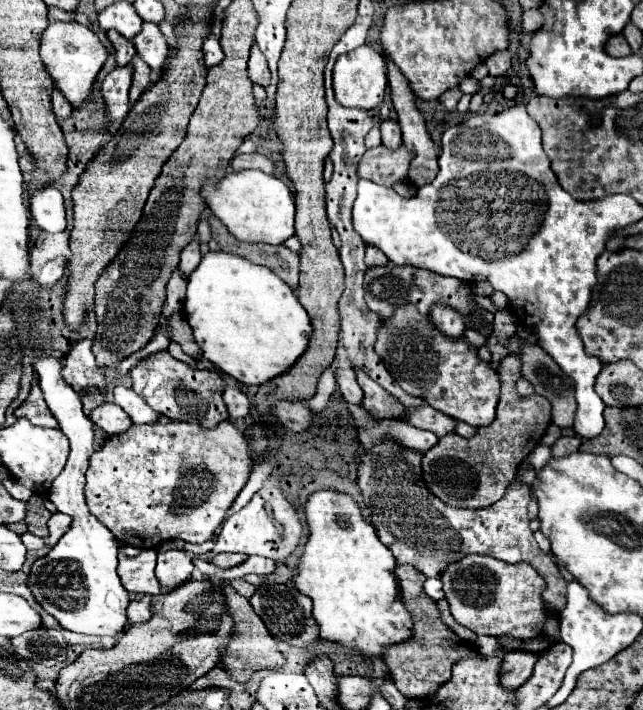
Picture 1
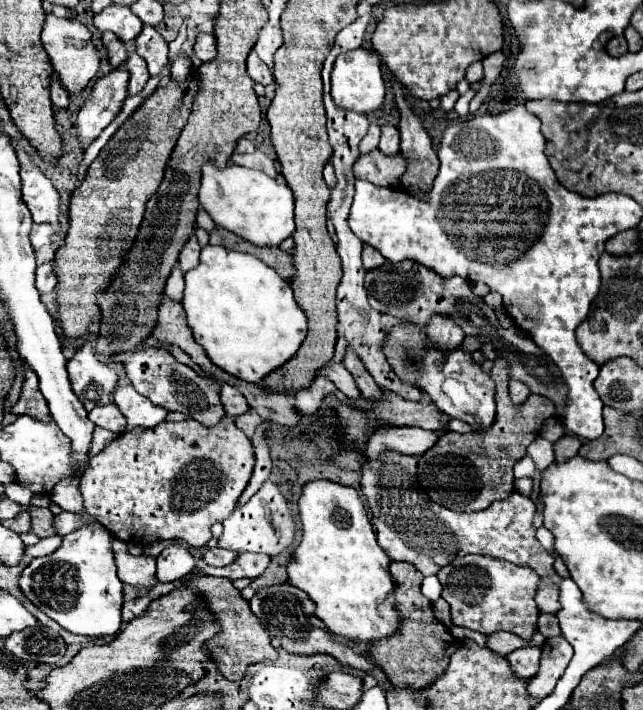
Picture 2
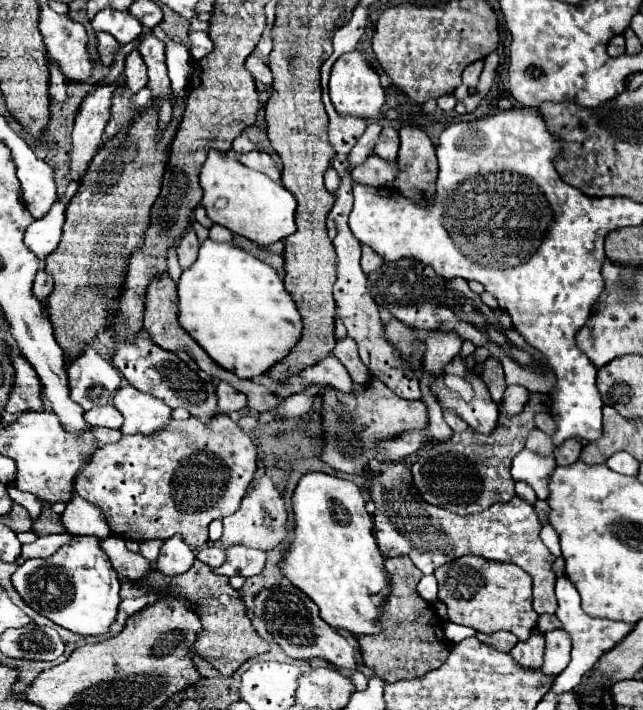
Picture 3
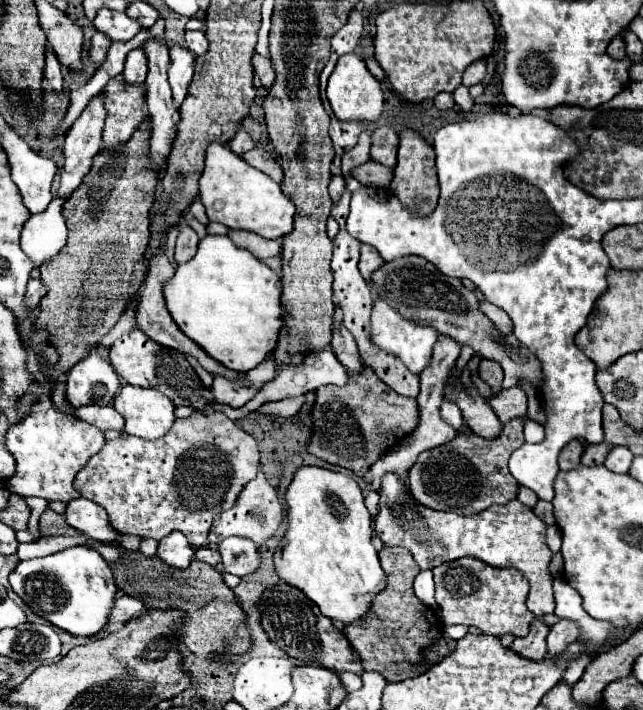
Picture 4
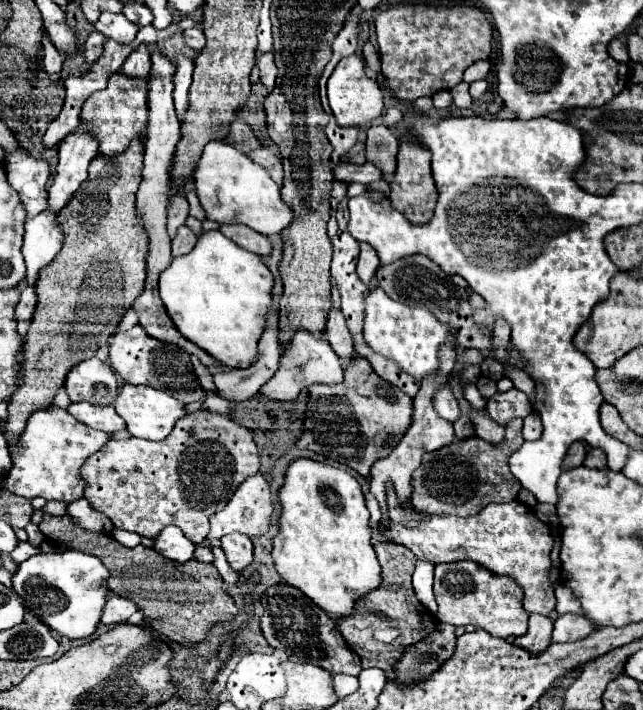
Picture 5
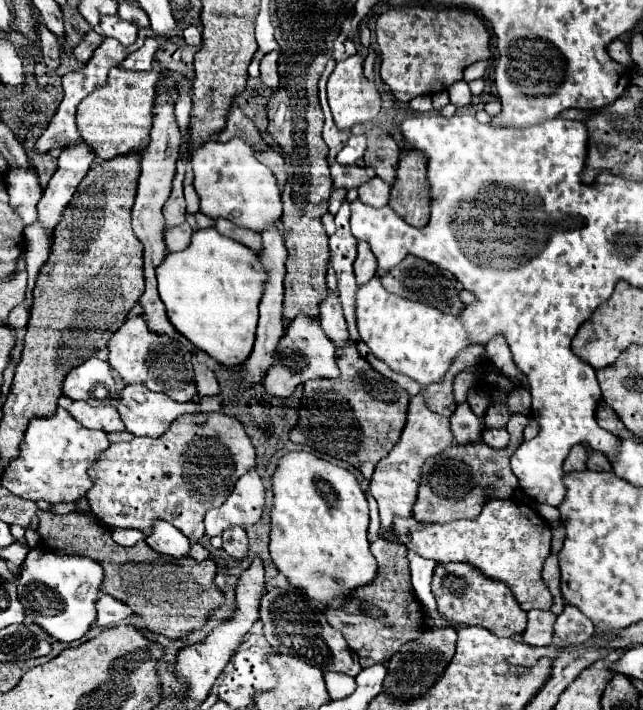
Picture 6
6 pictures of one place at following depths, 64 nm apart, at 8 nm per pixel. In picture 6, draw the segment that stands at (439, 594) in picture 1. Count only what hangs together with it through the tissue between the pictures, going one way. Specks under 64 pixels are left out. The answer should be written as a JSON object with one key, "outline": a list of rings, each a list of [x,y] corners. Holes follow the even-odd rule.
{"outline":[[[408,552],[408,560],[410,560],[410,570],[412,570],[412,586],[414,586],[414,592],[416,592],[418,600],[426,608],[436,610],[436,600],[434,600],[434,596],[430,592],[430,582],[432,582],[436,562],[420,558],[414,552]]]}

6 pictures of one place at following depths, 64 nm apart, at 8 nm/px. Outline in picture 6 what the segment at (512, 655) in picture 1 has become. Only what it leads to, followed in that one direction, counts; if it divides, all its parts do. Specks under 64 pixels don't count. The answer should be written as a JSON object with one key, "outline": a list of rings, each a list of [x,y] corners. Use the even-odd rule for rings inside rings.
{"outline":[[[530,610],[528,612],[528,626],[522,634],[522,642],[530,646],[548,646],[554,638],[554,622],[556,616],[550,610]]]}

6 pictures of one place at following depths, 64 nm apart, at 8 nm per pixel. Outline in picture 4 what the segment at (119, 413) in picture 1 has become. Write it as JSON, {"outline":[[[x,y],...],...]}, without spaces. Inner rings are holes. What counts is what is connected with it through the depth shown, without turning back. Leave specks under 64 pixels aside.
{"outline":[[[82,406],[82,408],[76,408],[74,412],[82,422],[88,422],[100,430],[108,430],[108,428],[110,430],[122,430],[122,426],[124,426],[122,416],[112,406],[104,406],[104,408]]]}

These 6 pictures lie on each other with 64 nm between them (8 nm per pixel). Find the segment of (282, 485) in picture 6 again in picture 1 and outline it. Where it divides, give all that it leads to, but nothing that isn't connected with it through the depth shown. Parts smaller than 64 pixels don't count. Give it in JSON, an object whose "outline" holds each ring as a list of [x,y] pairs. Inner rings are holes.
{"outline":[[[334,490],[314,492],[306,502],[306,520],[310,538],[304,546],[302,562],[298,566],[294,582],[296,588],[314,602],[314,618],[320,626],[320,638],[350,648],[364,658],[382,656],[388,646],[410,640],[414,622],[404,602],[400,602],[398,598],[398,580],[394,576],[396,558],[378,540],[374,526],[370,526],[362,518],[360,506],[352,500],[352,496]]]}

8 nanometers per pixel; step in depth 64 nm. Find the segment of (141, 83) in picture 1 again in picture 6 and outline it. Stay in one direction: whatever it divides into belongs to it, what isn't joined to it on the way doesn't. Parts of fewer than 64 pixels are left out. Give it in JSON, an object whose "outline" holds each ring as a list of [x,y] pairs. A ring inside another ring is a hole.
{"outline":[[[146,38],[142,48],[138,48],[138,52],[132,52],[124,62],[122,68],[126,70],[134,70],[134,72],[150,72],[154,66],[154,54],[160,48],[160,40],[156,38]]]}

